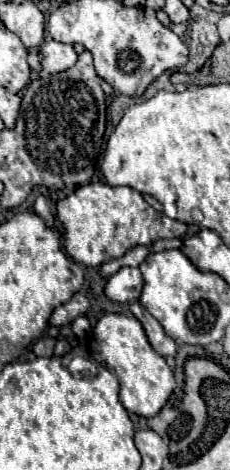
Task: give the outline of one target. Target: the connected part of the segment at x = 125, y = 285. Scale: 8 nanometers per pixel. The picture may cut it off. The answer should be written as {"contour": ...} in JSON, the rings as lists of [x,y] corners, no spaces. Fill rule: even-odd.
{"contour":[[[123,267],[107,279],[105,295],[117,303],[137,301],[143,289],[143,275],[135,267]]]}

